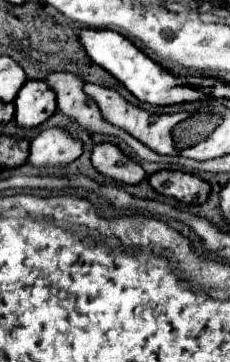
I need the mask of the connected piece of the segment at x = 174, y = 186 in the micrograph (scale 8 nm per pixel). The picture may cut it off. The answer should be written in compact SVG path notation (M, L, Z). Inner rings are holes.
M161 170L149 176L151 186L165 196L173 196L185 204L203 204L209 198L211 186L203 178L179 172L179 170Z

